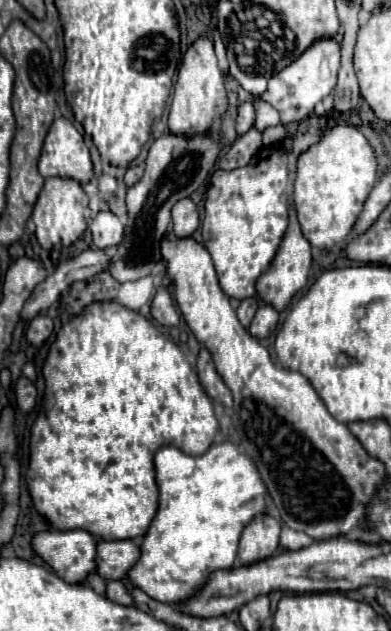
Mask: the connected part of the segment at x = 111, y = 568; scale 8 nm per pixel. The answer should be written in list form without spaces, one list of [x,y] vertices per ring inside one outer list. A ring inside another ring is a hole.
[[[97,541],[97,573],[107,579],[123,579],[139,559],[139,547],[133,541]]]

